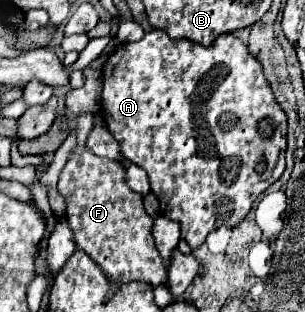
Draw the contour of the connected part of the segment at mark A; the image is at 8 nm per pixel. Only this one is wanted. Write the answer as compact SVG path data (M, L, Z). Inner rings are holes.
M153 29L153 31L145 33L145 37L141 41L121 43L111 53L111 57L103 65L101 73L103 73L101 113L103 113L103 117L109 125L109 131L113 133L115 141L119 143L121 155L147 171L151 191L163 201L163 215L181 223L181 237L189 243L189 247L195 249L195 247L203 245L209 231L213 231L221 225L235 227L241 219L247 217L247 213L251 211L253 201L271 183L275 183L283 175L283 171L285 171L285 159L283 157L285 157L285 149L287 149L287 139L285 139L285 135L287 135L287 115L281 109L281 105L277 103L277 99L273 97L271 85L269 85L269 81L263 73L261 61L255 55L249 53L247 45L241 39L237 39L233 35L221 35L221 37L217 37L217 41L213 45L201 47L201 45L193 45L193 41L185 41L185 39L173 41L163 29Z

